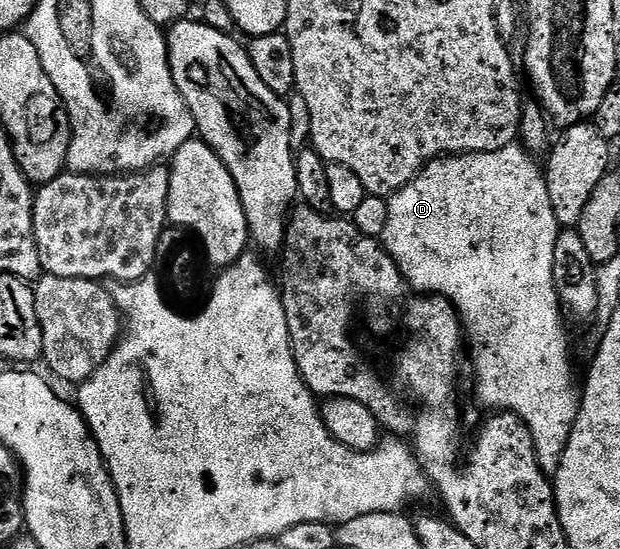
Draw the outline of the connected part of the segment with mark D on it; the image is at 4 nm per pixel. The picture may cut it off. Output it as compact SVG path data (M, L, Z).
M516 143L514 145L506 145L501 147L501 151L493 151L492 153L461 153L458 155L452 155L450 157L439 157L435 161L430 161L424 169L417 174L412 181L401 190L400 193L395 193L387 201L387 218L385 219L385 231L381 238L381 244L384 249L387 250L387 254L393 259L393 263L397 265L401 271L401 275L411 286L414 292L420 295L434 295L436 297L446 297L451 302L456 313L459 315L459 324L461 326L462 336L465 338L465 349L471 352L471 365L475 368L475 393L479 396L479 401L485 408L491 409L487 411L506 411L508 413L514 413L524 423L525 427L529 427L529 431L533 435L533 447L535 448L535 458L539 460L539 465L542 467L543 472L551 475L554 474L555 468L561 463L561 455L565 451L565 447L569 443L569 435L573 431L573 423L577 419L579 414L579 401L577 400L577 385L575 389L575 369L571 366L571 341L567 338L567 329L563 326L565 322L565 313L559 303L559 296L555 290L555 284L553 283L553 247L555 246L555 234L557 232L557 226L555 223L555 216L553 215L553 207L549 203L549 195L547 194L547 178L544 170L541 168L540 162L536 158L532 157L522 144Z

